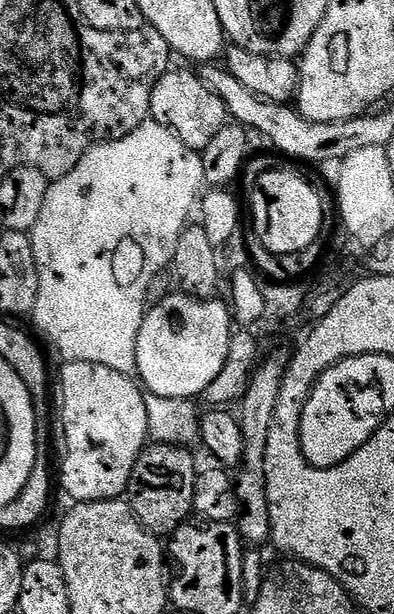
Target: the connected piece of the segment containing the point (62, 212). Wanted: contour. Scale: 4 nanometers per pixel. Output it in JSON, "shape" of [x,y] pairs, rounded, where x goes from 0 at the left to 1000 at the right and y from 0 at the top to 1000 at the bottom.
{"shape":[[[393,200],[355,204],[330,220],[320,220],[310,228],[277,235],[272,239],[226,243],[223,251],[198,265],[198,272],[188,272],[188,279],[178,279],[165,288],[140,290],[124,300],[107,350],[96,350],[96,363],[76,375],[86,402],[86,428],[96,435],[96,487],[76,516],[79,521],[91,521],[91,529],[102,534],[99,547],[104,550],[112,547],[162,580],[165,590],[239,591],[327,611],[348,606],[343,568],[345,555],[353,552],[355,529],[371,511],[368,477],[383,458],[439,430],[447,404],[470,378],[467,365],[477,360],[477,345],[487,339],[492,342],[500,339],[503,322],[513,314],[508,306],[515,301],[523,301],[515,254],[500,244],[472,239],[472,233],[462,233],[462,226],[452,226],[452,220],[434,217],[419,204]]]}

